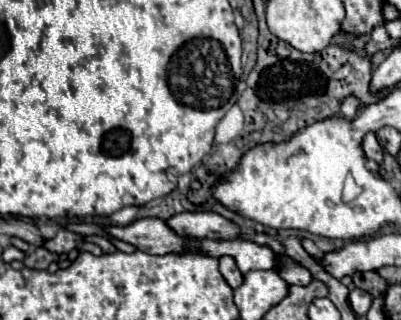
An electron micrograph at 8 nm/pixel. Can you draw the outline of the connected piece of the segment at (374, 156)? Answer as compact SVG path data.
M366 133L366 137L362 139L362 149L364 149L364 155L366 159L370 161L376 161L378 165L382 165L382 155L384 155L384 149L380 147L378 139L374 133Z

